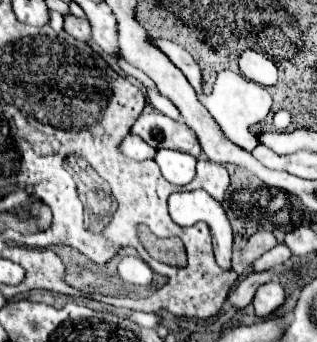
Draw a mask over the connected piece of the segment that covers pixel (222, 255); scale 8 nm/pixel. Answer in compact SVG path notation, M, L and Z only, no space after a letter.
M206 190L174 192L168 198L170 216L180 226L192 226L196 222L206 222L212 232L216 262L222 268L230 268L232 258L232 228L224 214L222 204L212 198Z

